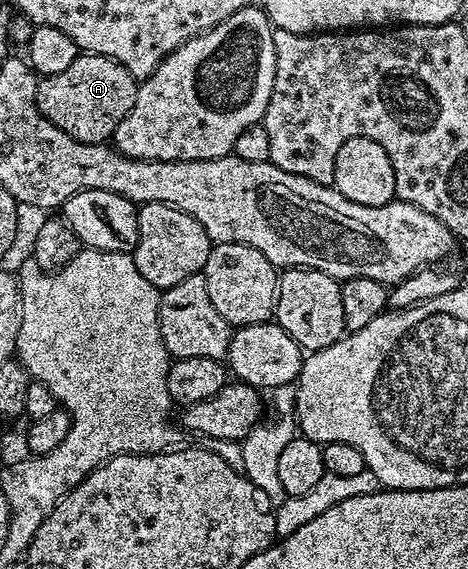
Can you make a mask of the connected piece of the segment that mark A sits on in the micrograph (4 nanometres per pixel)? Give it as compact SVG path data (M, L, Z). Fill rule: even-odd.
M80 52L77 53L74 64L66 68L66 72L58 72L58 76L39 79L36 88L36 107L42 112L42 116L46 116L46 120L50 120L50 124L62 128L66 136L74 136L74 140L79 142L104 144L115 135L118 124L122 124L130 108L134 108L137 85L137 78L122 63L101 54Z

